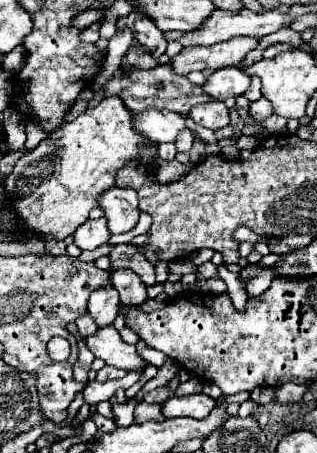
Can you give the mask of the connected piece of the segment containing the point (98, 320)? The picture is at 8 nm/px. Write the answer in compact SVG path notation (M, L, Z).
M106 285L104 289L98 289L90 295L88 313L92 315L92 319L98 327L112 325L118 311L120 311L120 301L118 301L118 293L112 285Z

